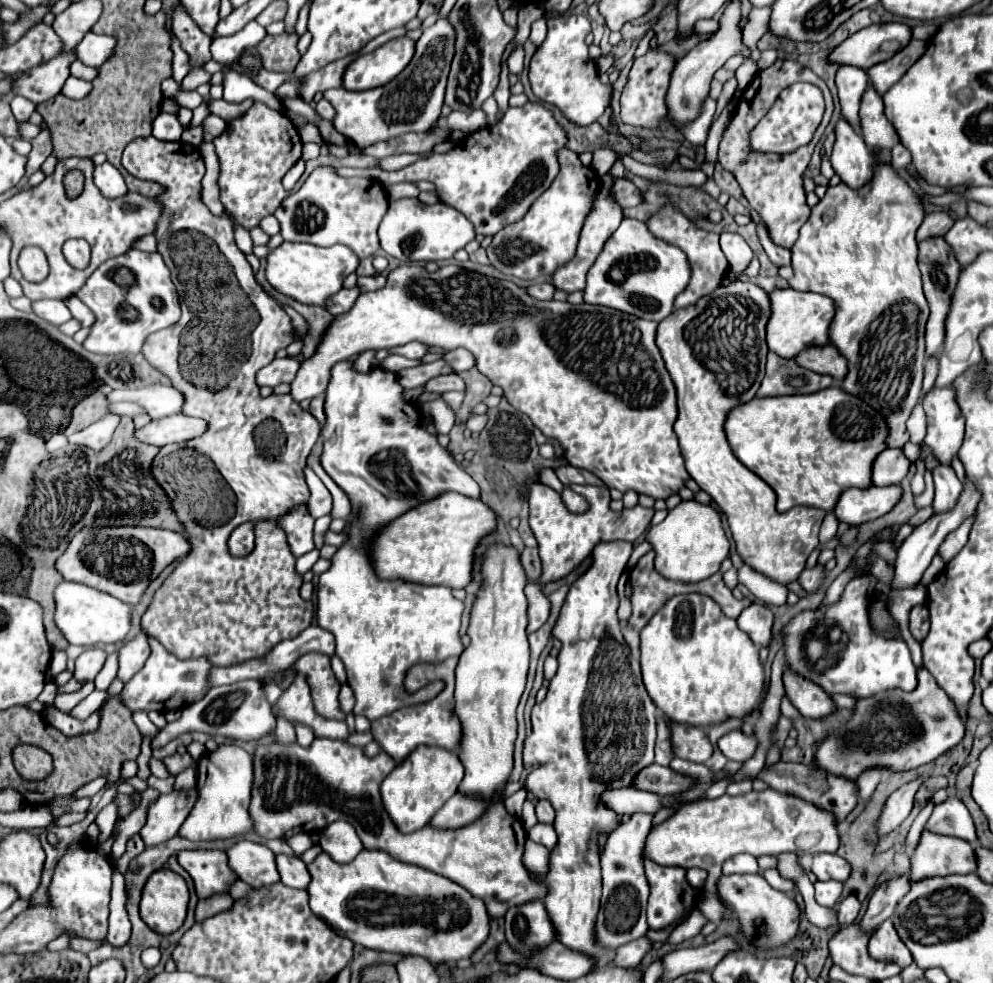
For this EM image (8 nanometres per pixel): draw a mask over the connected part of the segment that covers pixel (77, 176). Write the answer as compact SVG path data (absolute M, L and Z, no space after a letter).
M70 171L66 177L64 177L64 187L66 187L66 193L70 199L76 199L82 189L84 189L84 177L80 171Z

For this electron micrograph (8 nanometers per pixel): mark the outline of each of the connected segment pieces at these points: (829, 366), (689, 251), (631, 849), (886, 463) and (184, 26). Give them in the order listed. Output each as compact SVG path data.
M822 345L822 347L806 347L802 349L794 361L804 367L810 369L814 373L824 373L824 375L832 375L836 383L842 381L842 377L846 375L846 359L832 347L832 345Z
M666 203L658 213L650 215L650 219L646 221L648 229L668 241L668 243L674 243L678 245L686 255L688 255L688 261L690 261L690 267L692 267L692 279L688 283L688 287L676 297L676 303L674 307L680 309L680 307L686 307L686 305L694 305L700 297L704 297L706 293L712 293L720 283L722 283L722 277L726 275L728 271L728 261L720 249L720 243L718 243L718 235L716 233L708 233L700 227L696 227L678 207L674 207L672 203Z
M634 813L628 821L620 823L606 841L606 851L602 855L602 907L596 919L596 937L600 945L618 949L648 931L646 923L646 901L650 887L646 885L644 861L642 861L642 843L646 833L652 829L652 813Z
M884 449L872 465L872 485L898 485L908 473L910 461L902 449Z
M182 3L174 5L172 11L172 33L180 39L182 49L192 57L192 67L202 67L206 61L210 61L210 43L212 37L202 33L194 19L186 13L186 7Z

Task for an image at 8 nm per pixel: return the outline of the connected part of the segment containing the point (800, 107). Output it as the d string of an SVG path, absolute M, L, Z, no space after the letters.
M794 83L780 93L778 103L766 113L750 137L754 151L772 151L772 153L790 153L802 145L808 145L814 131L818 129L824 115L824 97L822 91L812 83Z

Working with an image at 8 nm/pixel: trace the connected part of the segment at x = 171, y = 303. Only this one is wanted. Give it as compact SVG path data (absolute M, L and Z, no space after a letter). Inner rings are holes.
M130 251L120 257L112 257L104 261L84 283L84 287L76 293L76 297L86 303L94 315L96 323L90 329L88 339L84 341L84 347L98 355L118 355L118 353L140 353L146 337L154 331L166 329L180 319L180 299L176 293L176 287L170 279L170 271L166 269L166 263L160 253L144 253L144 251ZM118 267L128 267L134 275L134 285L120 287L110 279L110 273ZM154 299L158 299L158 309L154 305ZM120 305L130 305L138 311L138 319L134 323L120 319L118 309Z

